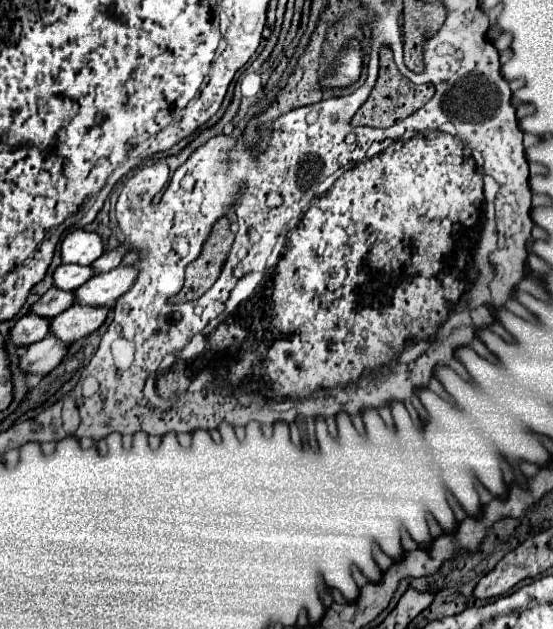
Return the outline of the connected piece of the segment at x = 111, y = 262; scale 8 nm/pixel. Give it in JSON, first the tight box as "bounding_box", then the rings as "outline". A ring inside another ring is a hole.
{"bounding_box":[92,245,130,273],"outline":[[[118,245],[116,249],[112,249],[112,251],[106,251],[100,259],[96,259],[94,263],[92,263],[92,267],[96,269],[96,273],[104,273],[104,271],[110,271],[110,269],[114,269],[114,267],[118,267],[120,263],[122,263],[122,257],[126,255],[130,251],[130,247],[128,245]]]}

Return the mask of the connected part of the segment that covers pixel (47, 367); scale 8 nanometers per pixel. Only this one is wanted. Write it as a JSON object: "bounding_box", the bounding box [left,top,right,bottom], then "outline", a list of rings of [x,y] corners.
{"bounding_box":[20,335,68,375],"outline":[[[46,335],[42,341],[36,341],[28,347],[28,351],[20,359],[20,369],[26,373],[46,375],[60,365],[66,353],[68,353],[68,343],[58,341],[58,337],[54,335]]]}

